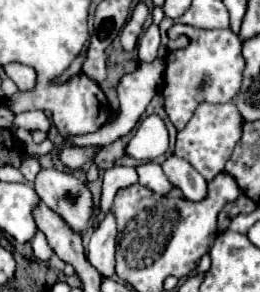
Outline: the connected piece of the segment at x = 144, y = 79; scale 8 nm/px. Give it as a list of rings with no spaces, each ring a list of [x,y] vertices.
[[[155,60],[151,64],[139,64],[139,68],[127,76],[121,78],[119,86],[117,86],[117,92],[119,92],[119,102],[121,102],[121,116],[111,122],[109,126],[105,128],[99,128],[95,134],[83,134],[83,136],[75,136],[75,144],[71,142],[73,138],[67,136],[67,144],[71,146],[77,146],[77,148],[83,148],[83,146],[103,146],[103,144],[111,144],[115,138],[121,138],[125,134],[129,134],[133,130],[133,126],[139,122],[141,114],[145,112],[147,104],[151,102],[151,98],[157,94],[161,82],[163,82],[163,70],[165,70],[165,62],[163,60]]]

